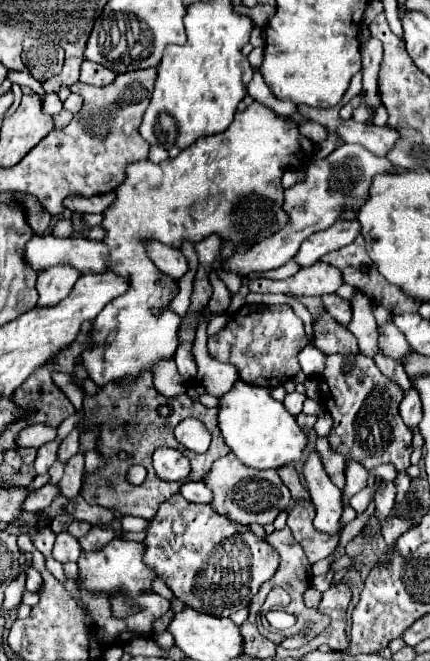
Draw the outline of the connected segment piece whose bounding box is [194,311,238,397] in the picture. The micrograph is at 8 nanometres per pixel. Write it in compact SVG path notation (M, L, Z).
M206 311L198 323L196 341L194 341L194 357L196 357L196 365L198 365L196 379L206 383L208 391L218 397L220 393L224 395L224 391L228 391L234 385L234 381L238 379L238 371L236 371L236 367L222 365L208 355L208 349L206 349L208 323L210 323L210 313Z

